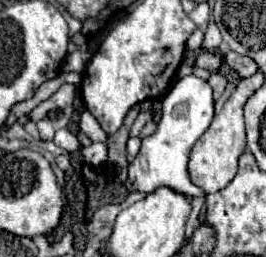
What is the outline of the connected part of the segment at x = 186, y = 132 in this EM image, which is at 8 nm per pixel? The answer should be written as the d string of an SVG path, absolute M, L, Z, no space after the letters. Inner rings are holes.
M183 76L181 80L177 80L175 86L163 98L163 110L161 110L161 120L157 124L157 130L151 136L143 138L139 154L129 162L127 188L131 192L149 194L159 186L169 186L187 196L205 194L203 188L191 182L187 162L193 144L209 128L213 120L213 112L215 112L213 90L205 80L199 80L197 76Z

